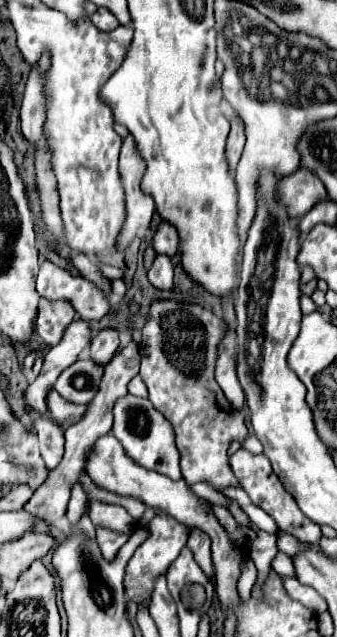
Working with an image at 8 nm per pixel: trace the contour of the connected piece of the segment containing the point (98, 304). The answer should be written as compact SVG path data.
M45 261L39 267L37 293L49 301L69 301L77 317L81 319L99 321L111 309L111 301L103 295L101 289L85 281L83 277L73 277L71 273L53 265L51 261Z

